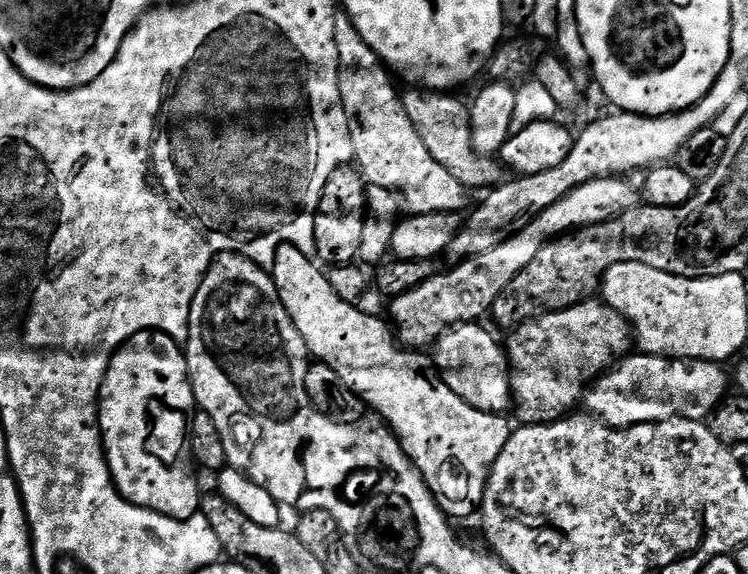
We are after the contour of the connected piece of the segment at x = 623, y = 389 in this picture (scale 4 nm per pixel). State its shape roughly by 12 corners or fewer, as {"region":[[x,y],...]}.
{"region":[[632,354],[582,404],[612,428],[704,422],[730,388],[719,363]]}

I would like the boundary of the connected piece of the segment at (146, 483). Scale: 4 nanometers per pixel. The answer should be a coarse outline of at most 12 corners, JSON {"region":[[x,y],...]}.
{"region":[[165,332],[112,353],[100,435],[131,504],[201,511],[185,353]]}

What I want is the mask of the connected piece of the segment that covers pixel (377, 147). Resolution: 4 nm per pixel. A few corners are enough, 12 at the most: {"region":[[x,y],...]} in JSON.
{"region":[[336,14],[342,106],[365,181],[412,214],[469,193],[406,114],[393,73]]}

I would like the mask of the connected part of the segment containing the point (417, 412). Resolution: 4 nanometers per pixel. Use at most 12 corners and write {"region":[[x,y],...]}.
{"region":[[281,244],[309,353],[380,411],[436,505],[475,517],[513,434]]}

